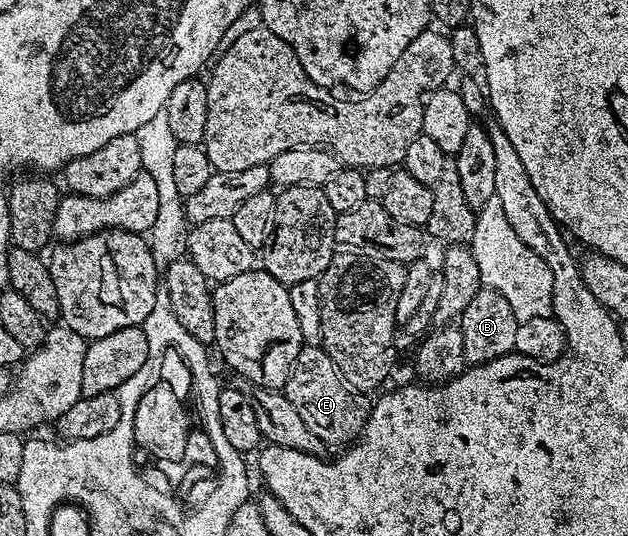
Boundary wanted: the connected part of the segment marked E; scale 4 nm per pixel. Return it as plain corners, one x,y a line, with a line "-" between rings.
302,346
297,366
283,388
284,395
293,403
299,416
303,417
307,428
317,433
327,444
352,444
365,430
369,419
371,403
367,401
368,396
357,391
355,385
343,377
339,365
335,365
331,356
325,354
324,346
309,346

